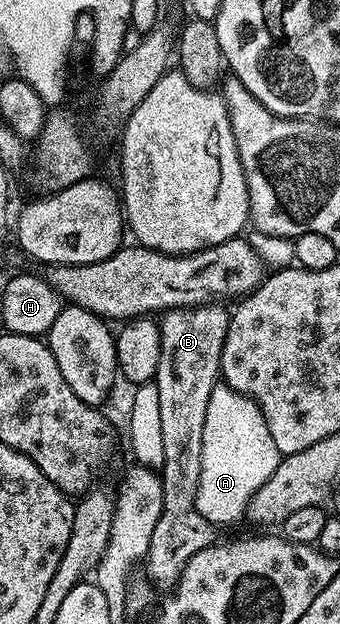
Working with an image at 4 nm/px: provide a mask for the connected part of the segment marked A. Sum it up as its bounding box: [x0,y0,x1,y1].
[196,384,281,528]

